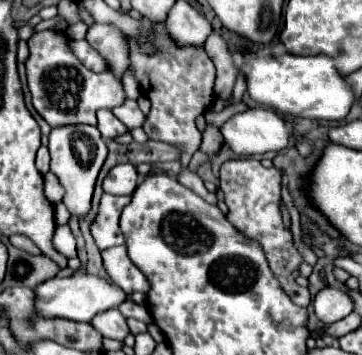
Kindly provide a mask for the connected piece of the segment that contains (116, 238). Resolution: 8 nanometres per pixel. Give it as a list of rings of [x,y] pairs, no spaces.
[[[102,194],[98,214],[90,224],[90,234],[100,250],[124,244],[124,236],[118,228],[118,220],[126,204],[130,204],[130,196]]]

